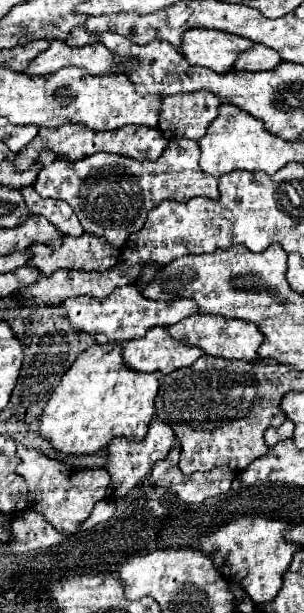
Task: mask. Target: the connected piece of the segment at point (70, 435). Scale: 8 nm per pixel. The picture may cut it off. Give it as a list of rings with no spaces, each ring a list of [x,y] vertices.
[[[92,344],[62,376],[60,386],[44,406],[40,434],[58,452],[76,456],[94,454],[118,436],[134,442],[142,440],[154,416],[156,392],[158,374],[138,374],[124,366],[120,344]]]

